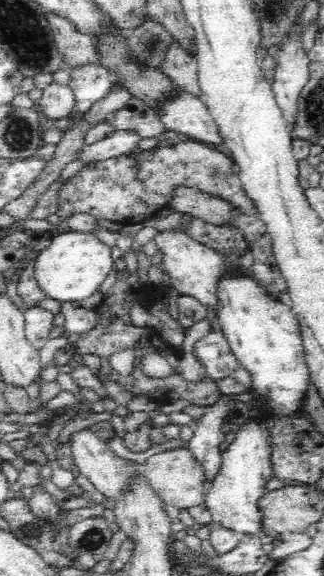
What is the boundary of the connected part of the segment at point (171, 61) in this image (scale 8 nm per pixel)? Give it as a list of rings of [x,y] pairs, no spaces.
[[[175,40],[168,45],[168,49],[164,53],[164,59],[160,63],[159,71],[170,77],[176,89],[184,89],[191,95],[202,98],[197,60]]]

